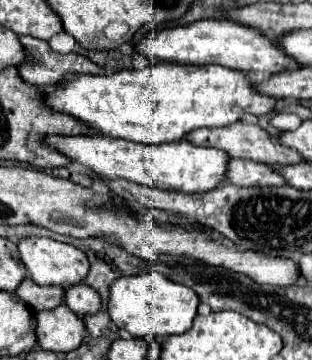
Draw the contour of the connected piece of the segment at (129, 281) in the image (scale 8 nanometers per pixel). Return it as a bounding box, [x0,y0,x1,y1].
[108,271,198,337]

